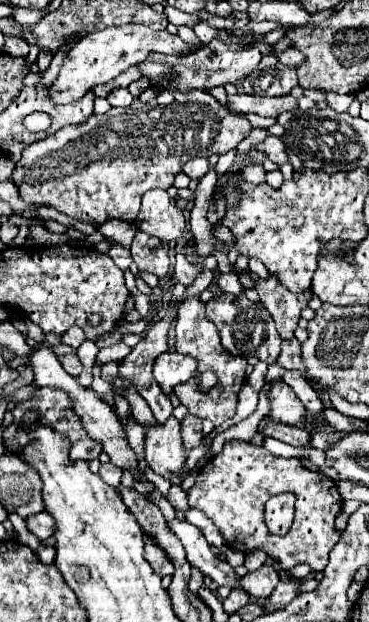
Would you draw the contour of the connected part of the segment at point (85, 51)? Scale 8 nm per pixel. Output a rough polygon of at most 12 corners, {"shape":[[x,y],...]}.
{"shape":[[140,24],[84,36],[48,88],[70,104],[146,60],[190,54]]}

